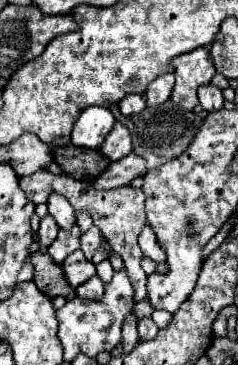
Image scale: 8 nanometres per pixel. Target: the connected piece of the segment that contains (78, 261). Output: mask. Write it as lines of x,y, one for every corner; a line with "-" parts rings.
82,251
70,253
70,255
62,261
62,269
64,269
66,281
68,281
74,289
76,289
78,285
82,285
84,281
88,281
92,275
96,275
96,267
84,257

